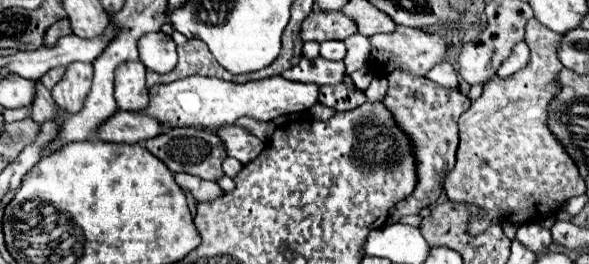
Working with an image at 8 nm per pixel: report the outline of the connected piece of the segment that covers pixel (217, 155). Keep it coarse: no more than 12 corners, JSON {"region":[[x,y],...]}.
{"region":[[200,127],[148,139],[172,173],[224,177],[224,143]]}

